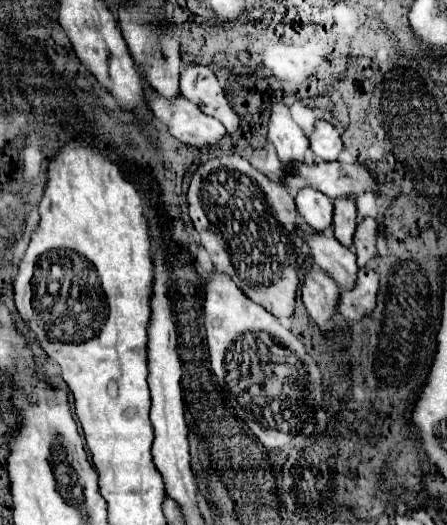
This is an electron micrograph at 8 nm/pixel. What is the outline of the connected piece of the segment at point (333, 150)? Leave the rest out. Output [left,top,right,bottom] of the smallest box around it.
[311,120,343,162]

